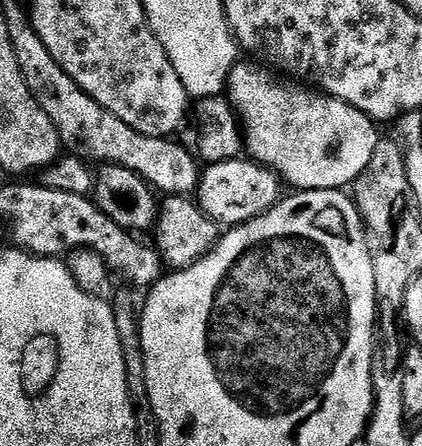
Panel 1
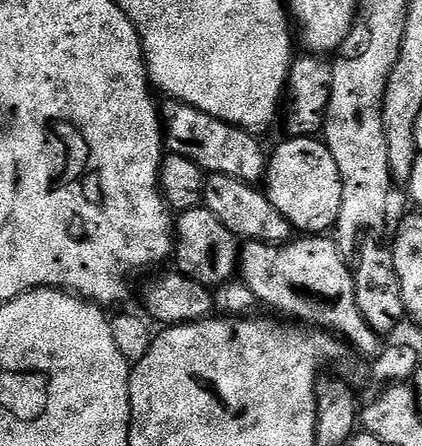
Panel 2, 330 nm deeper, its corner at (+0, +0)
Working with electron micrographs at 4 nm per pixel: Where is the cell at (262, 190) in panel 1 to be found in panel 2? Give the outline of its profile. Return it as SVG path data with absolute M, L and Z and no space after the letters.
M300 134L278 145L276 153L271 153L268 162L266 191L270 202L274 202L274 207L292 223L297 233L324 234L335 229L338 210L342 210L342 174L338 174L338 162L334 162L334 154L330 154L323 139Z

